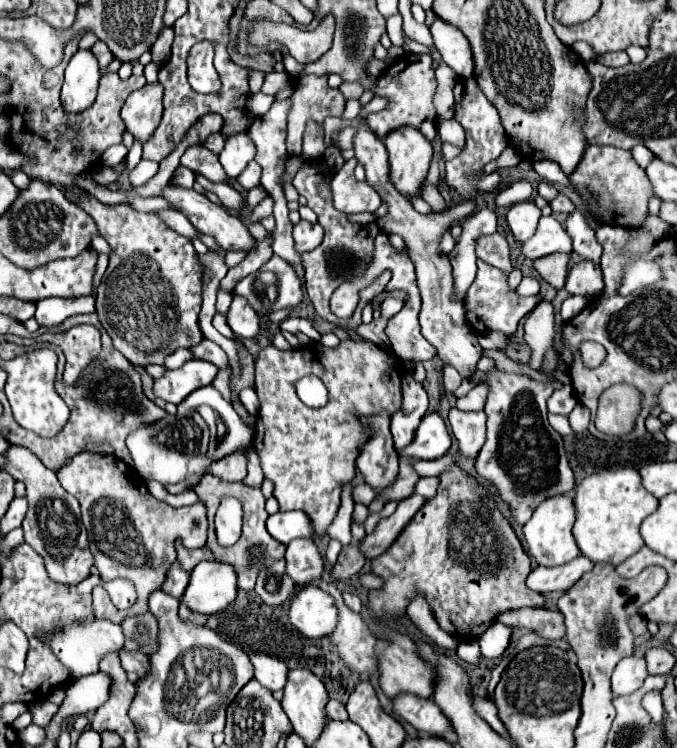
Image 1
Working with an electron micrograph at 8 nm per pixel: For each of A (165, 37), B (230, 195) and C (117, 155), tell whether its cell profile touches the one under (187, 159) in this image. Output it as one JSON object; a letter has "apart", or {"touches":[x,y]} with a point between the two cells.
{"A":"apart","B":{"touches":[210,179]},"C":"apart"}

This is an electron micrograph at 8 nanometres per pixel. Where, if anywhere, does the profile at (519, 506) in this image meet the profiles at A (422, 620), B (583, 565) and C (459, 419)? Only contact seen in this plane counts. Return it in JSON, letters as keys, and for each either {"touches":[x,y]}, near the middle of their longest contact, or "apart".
{"A":"apart","B":"apart","C":{"touches":[486,434]}}

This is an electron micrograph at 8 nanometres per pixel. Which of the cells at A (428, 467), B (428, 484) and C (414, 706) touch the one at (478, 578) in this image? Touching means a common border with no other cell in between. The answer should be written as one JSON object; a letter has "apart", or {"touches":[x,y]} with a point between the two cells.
{"A":{"touches":[446,469]},"B":{"touches":[436,489]},"C":"apart"}

